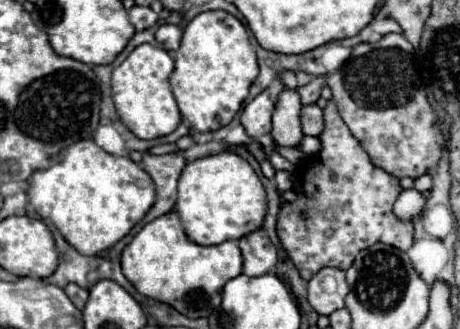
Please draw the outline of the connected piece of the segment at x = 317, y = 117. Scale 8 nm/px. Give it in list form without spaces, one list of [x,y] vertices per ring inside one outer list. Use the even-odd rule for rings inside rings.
[[[307,104],[301,110],[301,130],[307,136],[319,136],[323,130],[323,110],[317,104]]]

